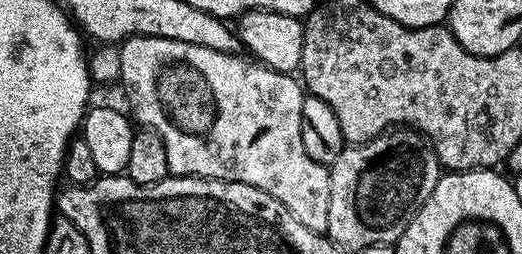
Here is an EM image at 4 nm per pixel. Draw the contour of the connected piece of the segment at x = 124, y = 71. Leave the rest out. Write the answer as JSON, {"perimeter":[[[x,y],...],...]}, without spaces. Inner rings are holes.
{"perimeter":[[[128,37],[121,42],[118,54],[120,85],[126,88],[129,112],[139,126],[153,129],[164,139],[164,151],[168,151],[168,167],[173,176],[248,183],[284,203],[304,227],[326,233],[330,170],[308,159],[308,151],[304,151],[304,89],[297,76],[267,69],[246,55],[212,51],[212,47],[196,47],[196,43],[180,43],[180,39]]]}

